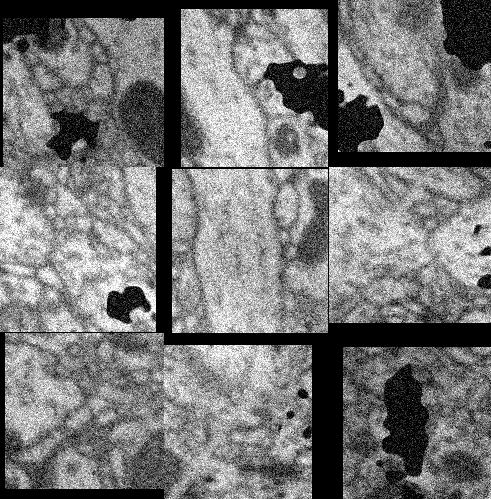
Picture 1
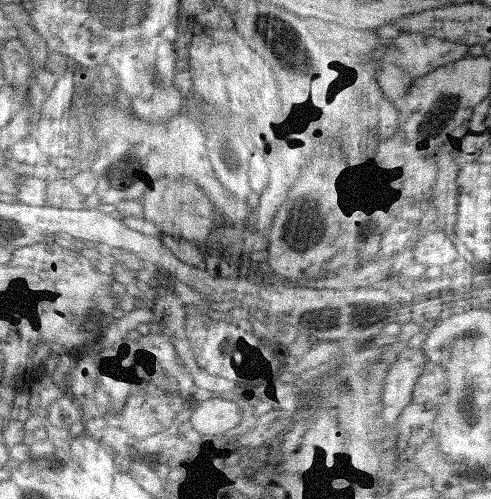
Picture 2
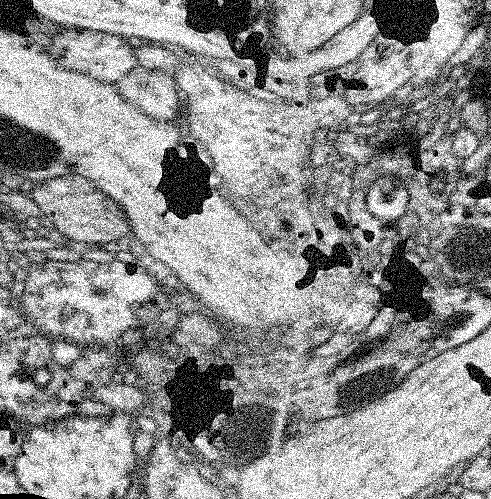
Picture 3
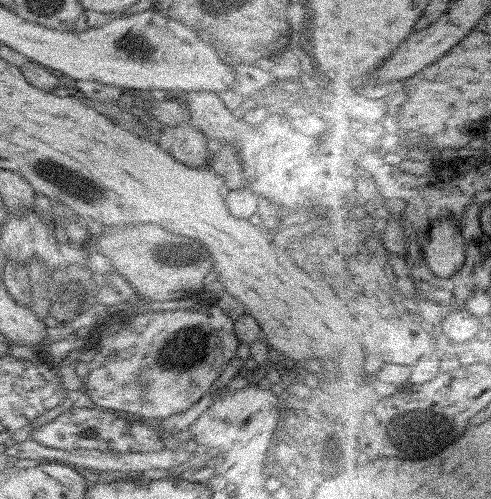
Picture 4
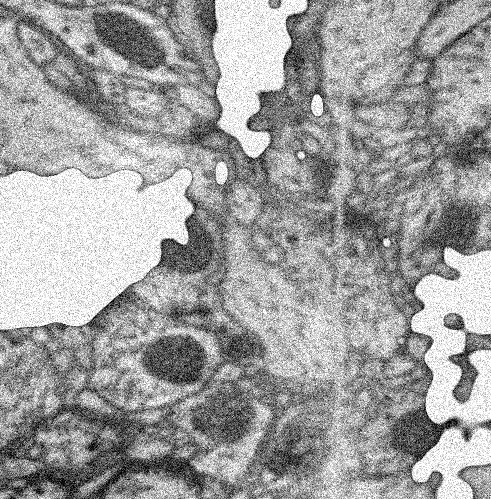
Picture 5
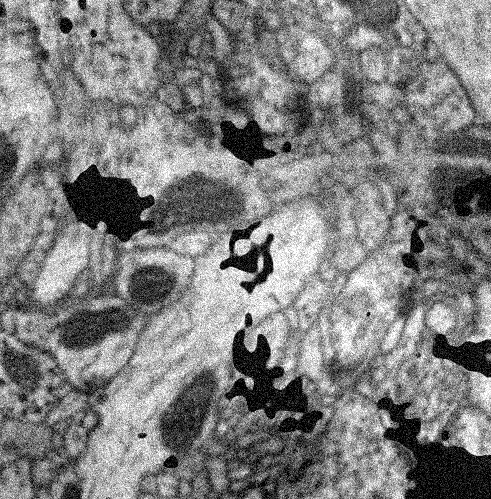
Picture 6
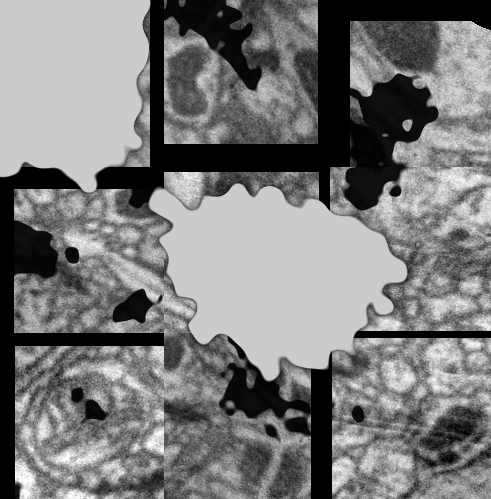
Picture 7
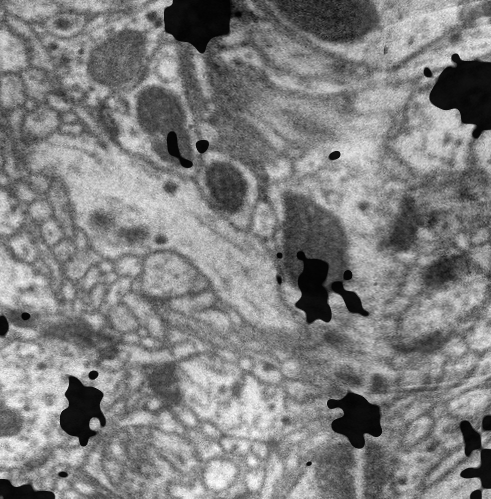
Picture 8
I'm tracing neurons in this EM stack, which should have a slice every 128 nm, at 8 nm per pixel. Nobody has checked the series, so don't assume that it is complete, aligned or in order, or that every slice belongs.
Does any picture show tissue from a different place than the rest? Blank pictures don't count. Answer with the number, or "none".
none

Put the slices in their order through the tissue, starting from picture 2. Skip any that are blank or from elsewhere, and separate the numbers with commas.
2, 7, 8, 6, 1, 3, 4, 5

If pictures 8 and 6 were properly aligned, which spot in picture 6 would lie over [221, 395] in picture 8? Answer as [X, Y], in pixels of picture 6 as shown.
[372, 303]

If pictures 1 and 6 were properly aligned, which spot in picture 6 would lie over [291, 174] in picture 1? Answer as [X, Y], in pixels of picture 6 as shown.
[164, 257]

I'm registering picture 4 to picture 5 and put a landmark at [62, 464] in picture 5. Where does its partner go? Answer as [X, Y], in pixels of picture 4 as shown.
[66, 452]

